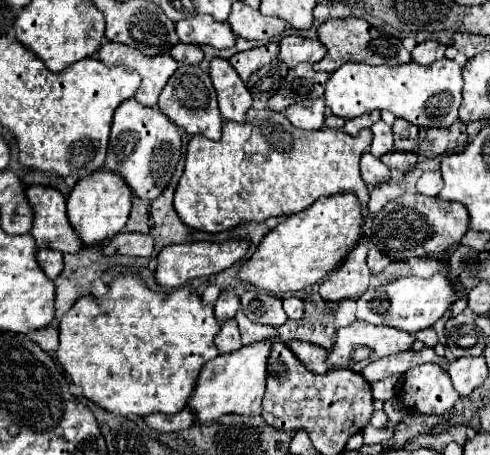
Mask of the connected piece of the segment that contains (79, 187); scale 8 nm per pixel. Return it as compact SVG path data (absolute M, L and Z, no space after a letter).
M103 168L103 170L97 170L97 174L89 174L89 178L81 178L73 186L67 198L67 216L75 232L81 236L83 244L93 246L103 242L107 236L115 236L119 234L119 230L123 230L129 218L131 200L133 200L133 194L129 194L129 188L125 186L125 182L121 182L117 174L109 174L109 170Z

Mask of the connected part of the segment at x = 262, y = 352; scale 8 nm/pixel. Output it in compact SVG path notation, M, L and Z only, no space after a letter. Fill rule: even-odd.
M255 342L235 350L233 354L219 354L209 360L199 374L193 396L189 398L189 406L197 414L199 424L211 424L223 414L235 412L243 416L253 416L261 412L261 400L265 394L267 380L267 360L271 354L271 342Z

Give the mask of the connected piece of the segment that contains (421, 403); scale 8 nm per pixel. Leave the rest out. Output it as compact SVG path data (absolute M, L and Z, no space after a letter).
M421 364L405 372L401 398L405 406L419 414L443 414L459 398L449 374L439 364Z

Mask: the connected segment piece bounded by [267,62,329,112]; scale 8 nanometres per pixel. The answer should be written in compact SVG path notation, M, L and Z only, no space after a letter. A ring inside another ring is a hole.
M301 62L301 66L289 70L283 86L277 90L277 94L269 98L267 108L275 112L285 112L285 108L295 102L307 98L321 98L325 92L327 78L329 78L327 72L317 72L313 70L313 64Z

